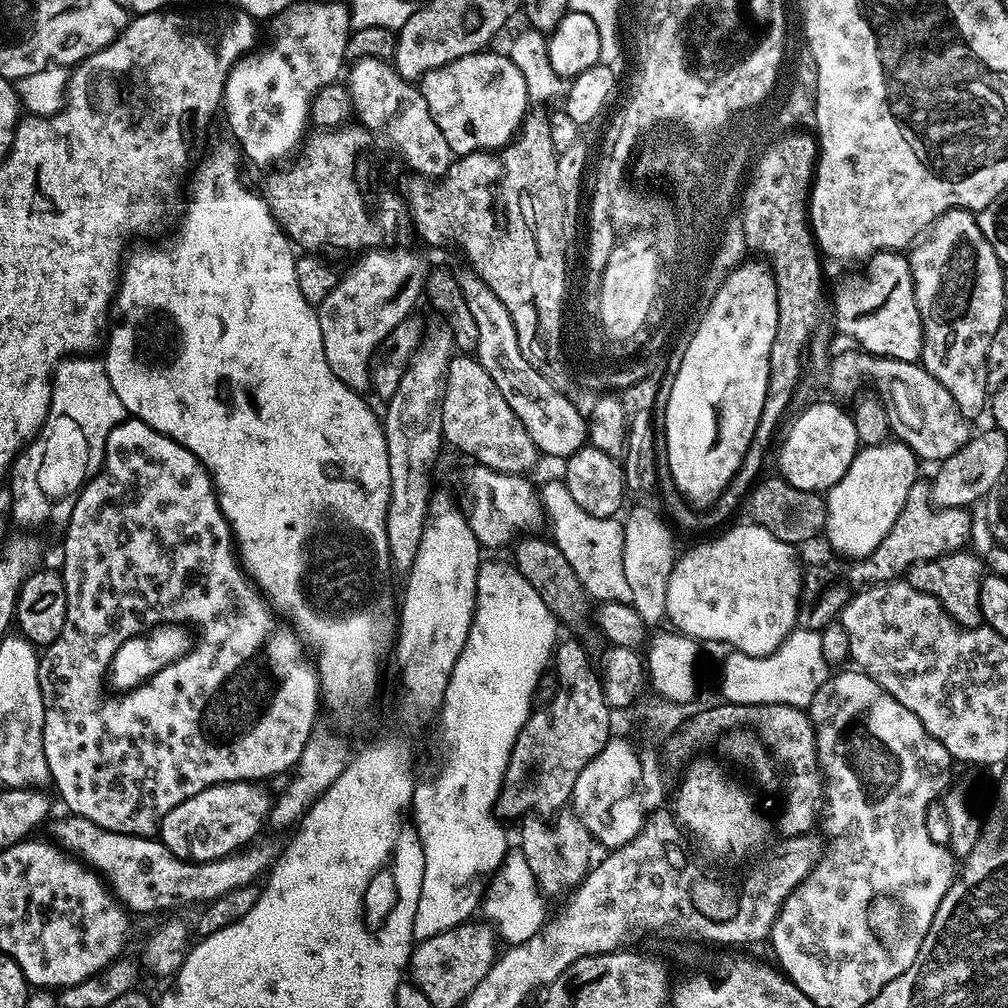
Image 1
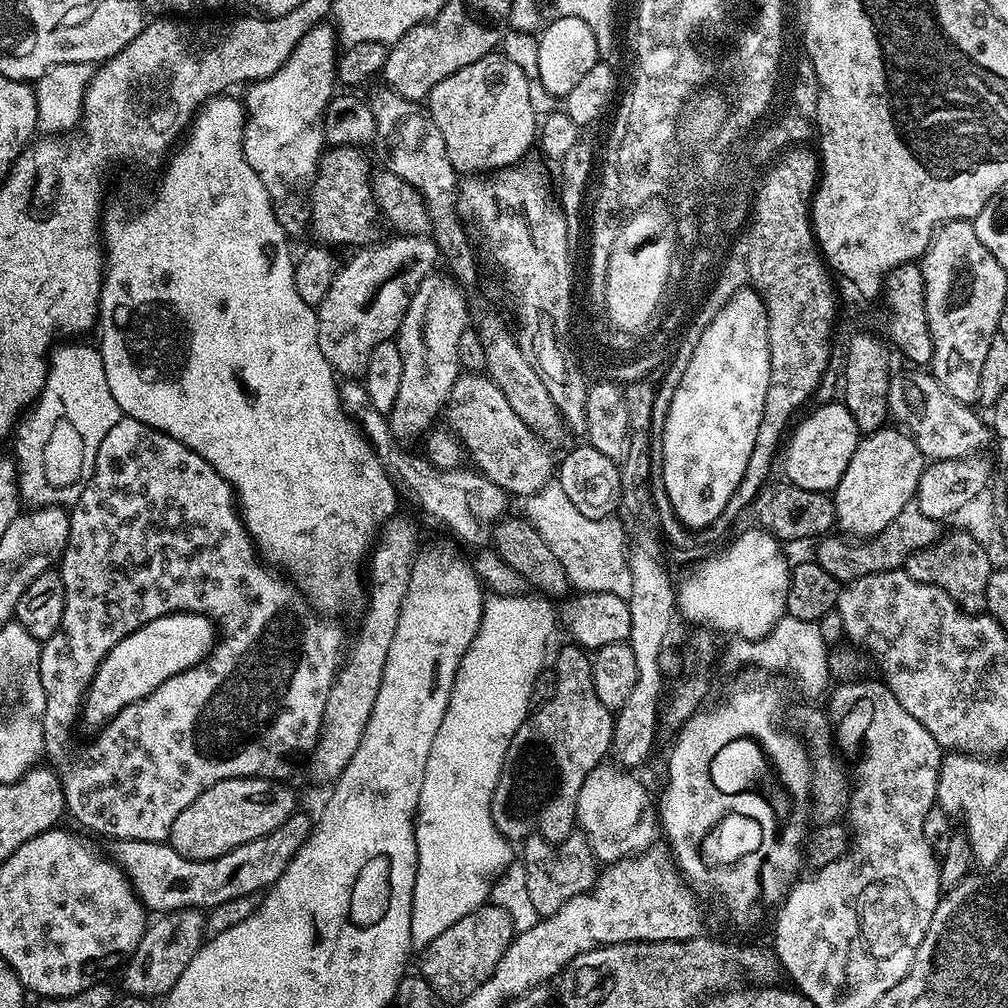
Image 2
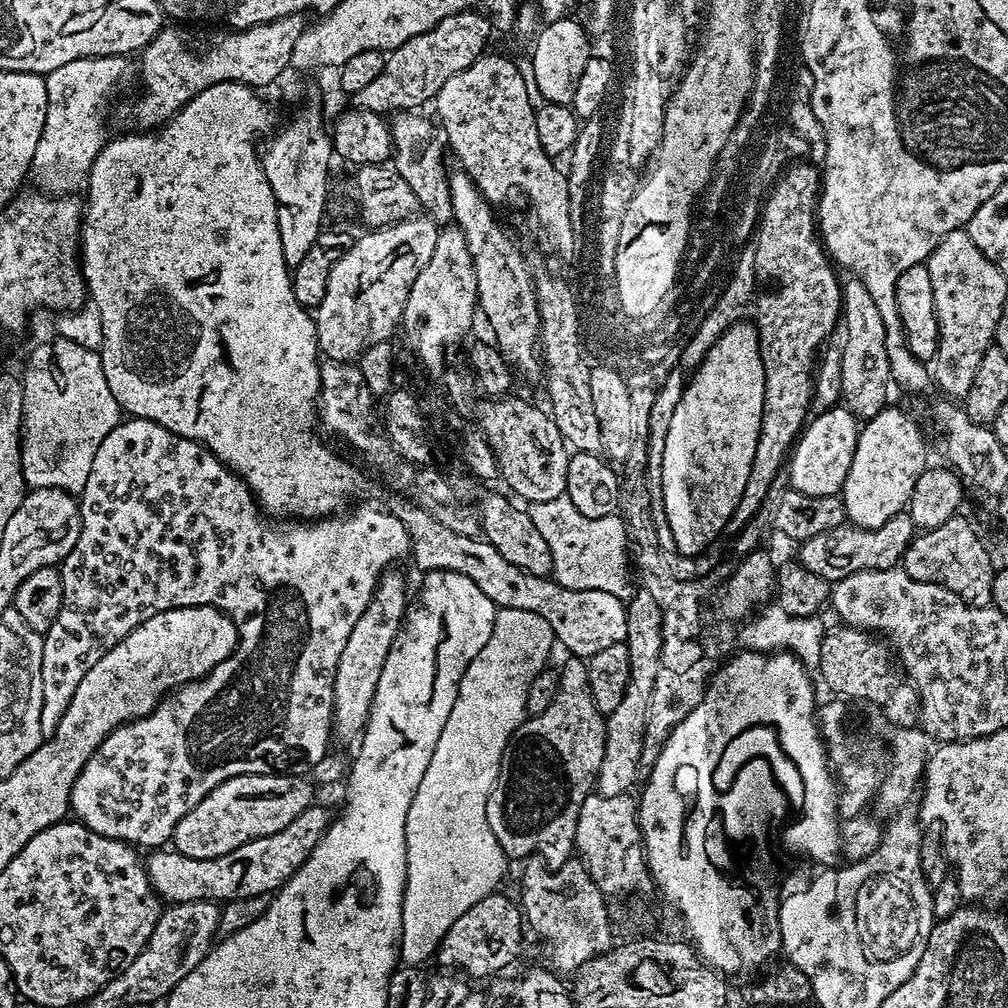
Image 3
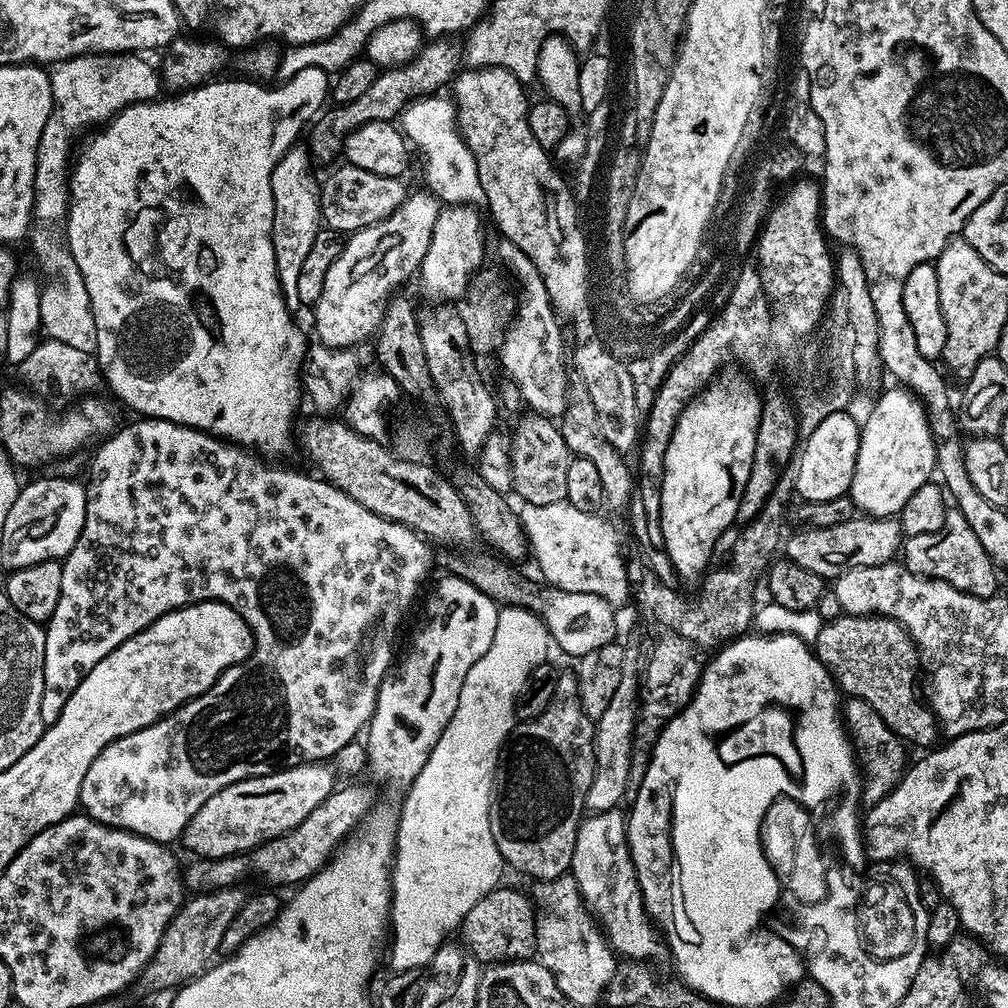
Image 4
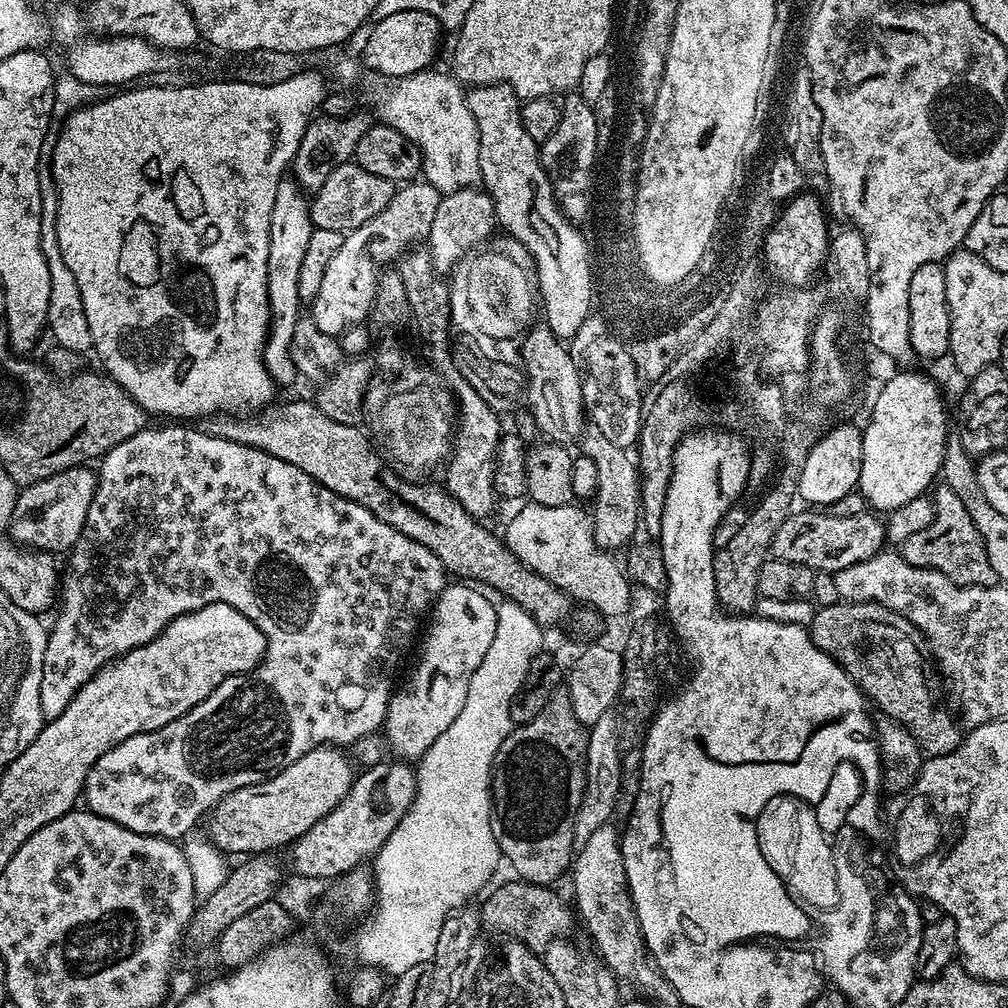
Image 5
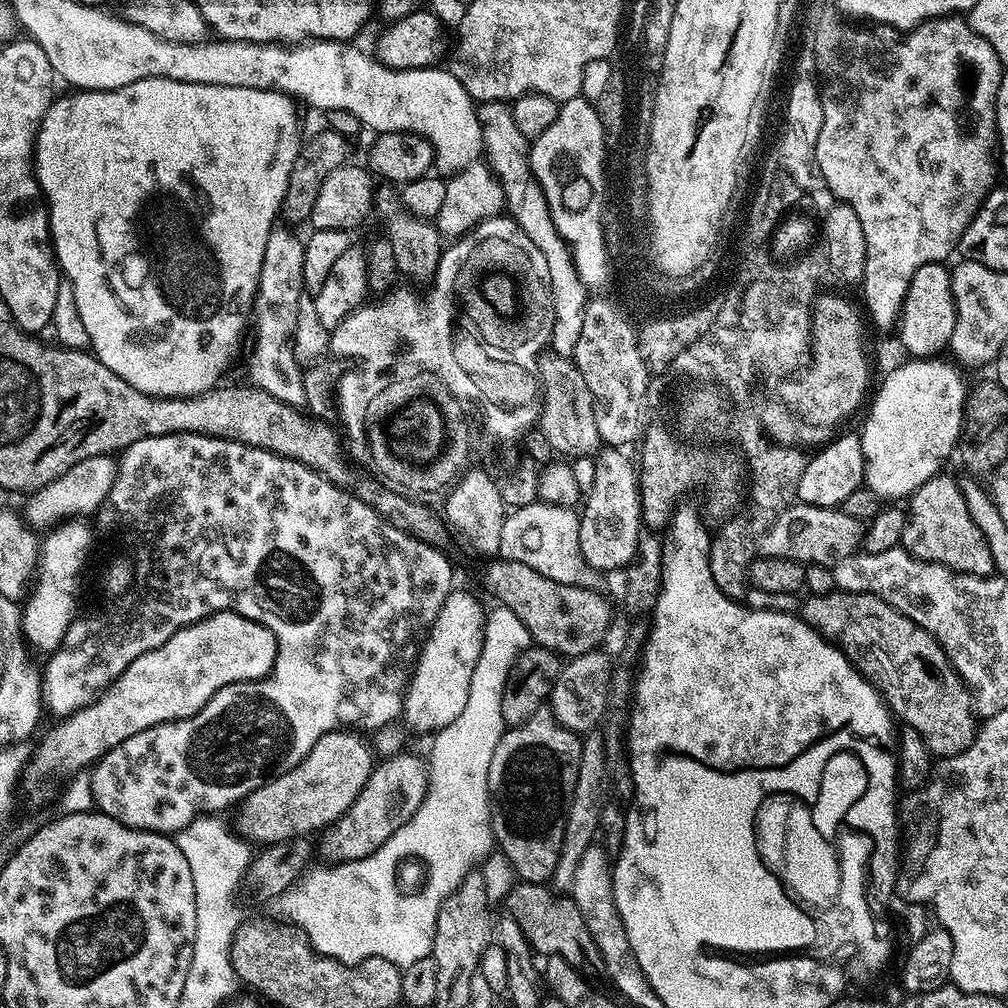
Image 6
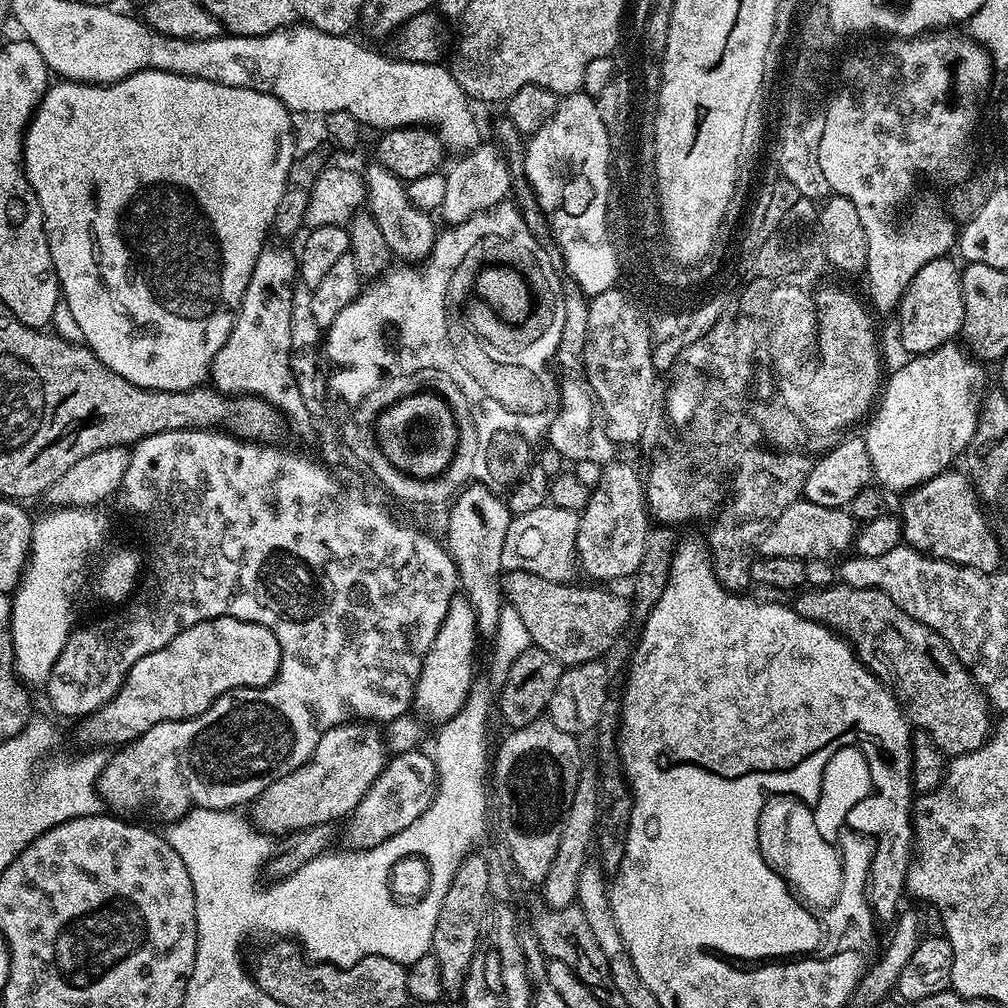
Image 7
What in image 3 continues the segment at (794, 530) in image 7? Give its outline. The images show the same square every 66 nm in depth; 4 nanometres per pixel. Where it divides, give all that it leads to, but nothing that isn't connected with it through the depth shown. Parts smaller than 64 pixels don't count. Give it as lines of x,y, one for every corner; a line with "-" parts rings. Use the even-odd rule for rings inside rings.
907,511
894,514
890,522
877,528
858,528
855,524
847,522
834,530
814,534
814,538
803,541
799,545
798,562
806,566
806,570
814,570
814,574
830,582
841,580
850,574
858,574
862,570
895,568
903,561
904,551
911,544
913,535
914,525

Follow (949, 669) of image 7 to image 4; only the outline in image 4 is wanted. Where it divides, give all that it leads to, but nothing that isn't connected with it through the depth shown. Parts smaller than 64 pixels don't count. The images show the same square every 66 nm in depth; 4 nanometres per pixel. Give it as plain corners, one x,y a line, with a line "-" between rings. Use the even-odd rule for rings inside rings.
843,614
836,620
827,621
822,630
818,630
814,651
841,693
865,699
901,740
909,745
917,744
920,750
931,749
937,743
936,716
916,677
916,671
919,673
922,668
920,653
898,621
885,616

